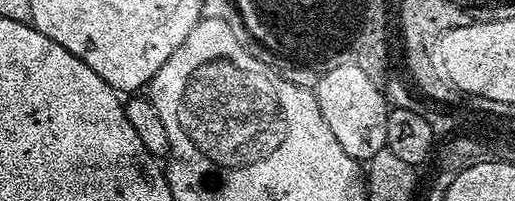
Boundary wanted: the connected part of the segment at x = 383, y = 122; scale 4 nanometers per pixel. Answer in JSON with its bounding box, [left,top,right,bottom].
[316,65,390,162]

